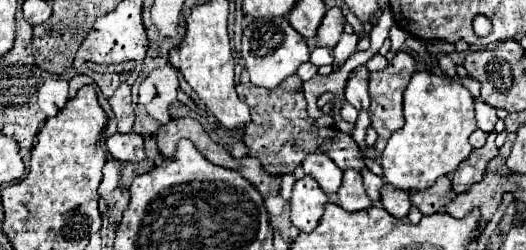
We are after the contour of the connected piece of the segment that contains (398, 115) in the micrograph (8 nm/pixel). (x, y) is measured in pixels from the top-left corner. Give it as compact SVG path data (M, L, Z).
M397 54L385 70L371 72L371 78L369 78L369 96L371 96L369 112L371 112L373 128L379 136L375 146L373 146L377 154L381 154L385 150L385 144L387 144L389 136L405 124L405 120L403 120L403 92L405 92L411 76L415 72L417 72L417 64L415 64L413 56L409 56L409 54Z

